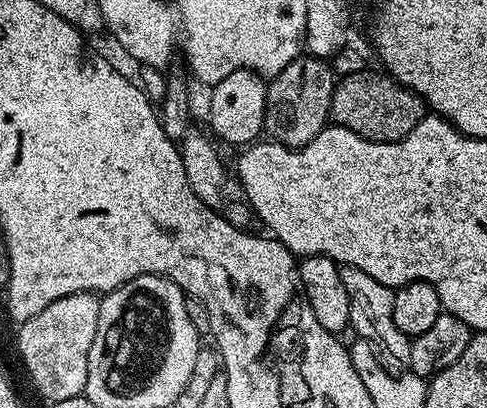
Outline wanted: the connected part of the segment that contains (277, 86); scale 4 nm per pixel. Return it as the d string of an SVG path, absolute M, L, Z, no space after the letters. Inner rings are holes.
M301 55L295 57L276 77L267 82L265 95L265 121L263 132L271 140L284 145L287 149L300 149L306 143L310 143L321 131L326 128L332 112L332 96L336 90L337 74L332 74L332 69L327 60L322 57Z

